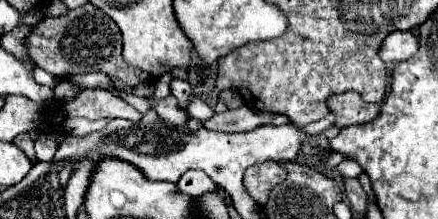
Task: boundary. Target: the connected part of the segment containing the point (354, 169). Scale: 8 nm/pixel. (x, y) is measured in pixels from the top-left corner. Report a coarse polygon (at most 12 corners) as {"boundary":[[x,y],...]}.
{"boundary":[[344,159],[336,167],[344,177],[358,177],[362,167]]}

